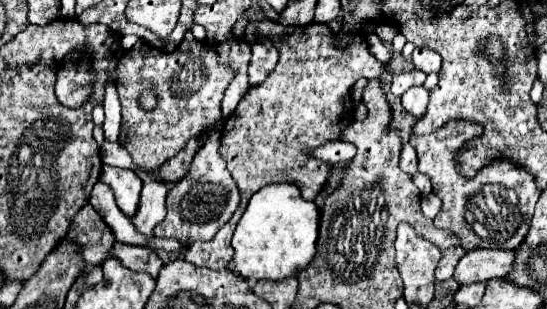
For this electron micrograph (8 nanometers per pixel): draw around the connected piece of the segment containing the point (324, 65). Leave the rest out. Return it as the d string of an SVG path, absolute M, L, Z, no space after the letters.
M309 23L305 27L295 27L293 33L285 37L267 35L267 39L271 39L277 47L279 61L261 85L249 87L221 131L219 153L223 155L227 169L239 187L241 203L233 217L219 229L215 239L187 247L185 261L197 267L217 271L231 269L235 253L231 247L231 237L235 225L249 203L249 197L261 187L289 181L301 189L307 201L315 201L315 197L323 191L333 167L315 159L311 151L329 141L339 141L343 129L353 123L353 99L349 91L355 81L359 77L376 78L386 68L369 51L367 39L361 33L353 35L349 45L339 47L339 37L329 25L323 23Z

